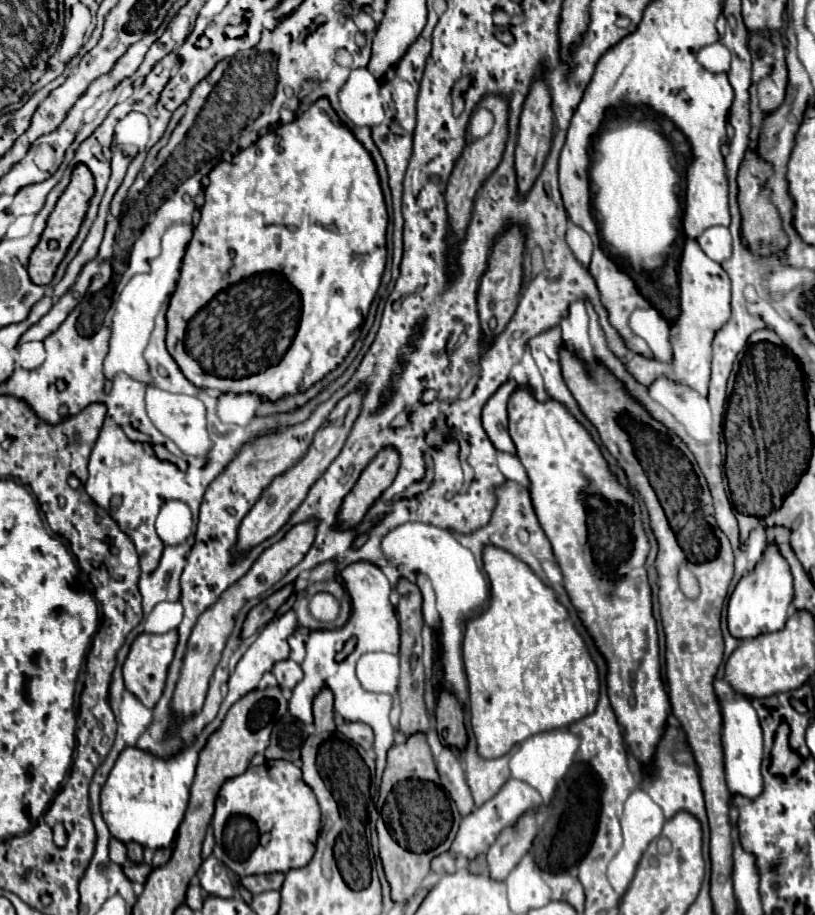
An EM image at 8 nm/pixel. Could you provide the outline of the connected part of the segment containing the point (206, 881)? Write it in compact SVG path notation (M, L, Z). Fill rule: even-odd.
M210 857L202 863L202 867L198 869L198 879L200 879L202 889L208 895L224 897L224 899L230 899L234 895L234 885L232 885L232 879L228 877L226 865L222 865L214 857Z

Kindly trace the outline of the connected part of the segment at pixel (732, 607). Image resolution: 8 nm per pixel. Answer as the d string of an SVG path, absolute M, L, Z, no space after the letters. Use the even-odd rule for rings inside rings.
M768 545L766 553L756 567L746 573L728 601L728 629L736 639L748 639L762 633L780 631L788 619L788 607L794 593L794 577L788 561L776 545Z

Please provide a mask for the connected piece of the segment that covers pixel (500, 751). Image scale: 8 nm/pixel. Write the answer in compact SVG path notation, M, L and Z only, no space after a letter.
M488 545L484 549L484 569L488 573L488 579L490 579L490 601L488 601L488 607L476 617L476 619L470 619L466 623L466 633L464 633L464 665L466 665L466 675L468 675L468 685L470 685L470 723L472 723L472 731L476 735L476 741L478 741L478 751L482 757L486 759L496 759L496 757L502 757L506 753L510 753L510 749L516 745L516 743L522 743L524 739L528 739L530 735L536 735L536 733L542 733L542 731L550 731L550 729L560 729L560 727L568 727L570 723L578 721L580 717L586 717L590 715L594 709L596 709L596 703L598 703L598 671L596 671L596 665L582 641L582 637L578 635L566 607L558 601L556 593L524 563L520 561L518 557L514 557L512 553L504 551L504 549L498 549L494 545Z

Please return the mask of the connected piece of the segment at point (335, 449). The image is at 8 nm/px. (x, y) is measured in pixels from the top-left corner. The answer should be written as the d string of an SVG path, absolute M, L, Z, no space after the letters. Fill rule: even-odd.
M354 391L348 397L344 397L334 407L334 411L328 415L328 419L320 427L320 431L314 435L314 441L308 447L308 453L294 467L284 471L280 477L274 477L274 481L264 489L260 499L254 503L254 507L248 511L248 515L242 519L242 525L240 525L240 531L238 531L238 543L236 543L238 553L244 553L250 547L254 547L254 545L262 543L264 539L272 537L290 519L290 515L298 509L298 505L308 495L308 489L320 477L320 473L324 473L324 469L328 469L328 465L340 453L340 449L342 449L342 445L344 445L356 417L358 417L358 413L360 413L360 401L362 401L362 391Z

